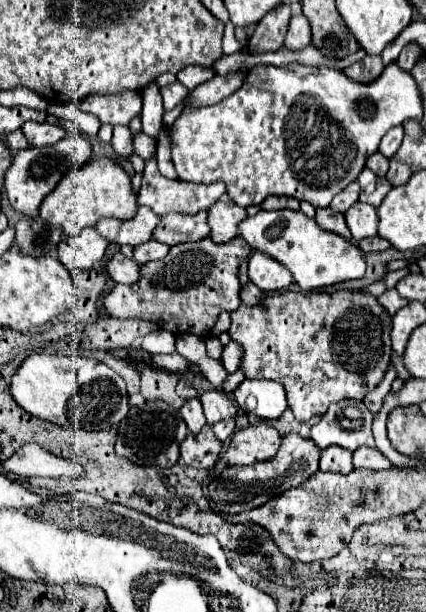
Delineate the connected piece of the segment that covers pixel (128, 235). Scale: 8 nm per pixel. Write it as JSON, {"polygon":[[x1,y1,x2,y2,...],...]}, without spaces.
{"polygon":[[140,207,136,217,124,221,124,219,114,219,106,217,96,223,96,231,110,243,118,245,142,245,152,237,154,227,158,225,160,217,154,215,148,207]]}

